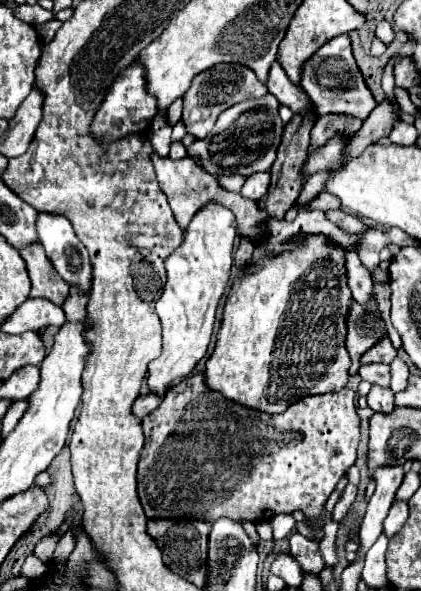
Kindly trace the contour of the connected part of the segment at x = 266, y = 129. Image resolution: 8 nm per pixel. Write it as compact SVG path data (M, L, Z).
M267 94L225 110L209 136L205 140L195 140L187 148L187 156L199 158L199 166L211 176L251 176L253 172L267 172L275 162L283 128L285 124L279 118L279 102L273 94Z

